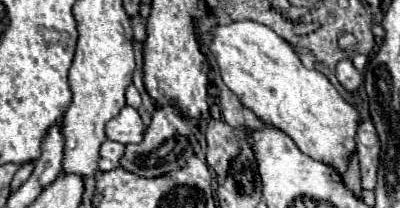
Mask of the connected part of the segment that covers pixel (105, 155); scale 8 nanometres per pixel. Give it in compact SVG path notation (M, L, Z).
M106 140L100 146L100 162L98 162L100 170L102 172L108 172L112 168L118 168L120 166L120 156L124 156L124 144Z

